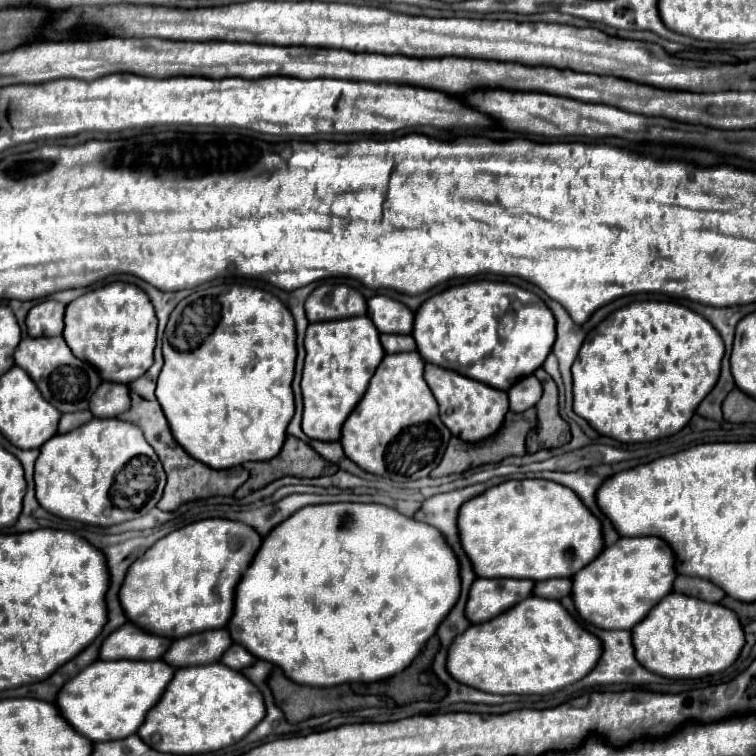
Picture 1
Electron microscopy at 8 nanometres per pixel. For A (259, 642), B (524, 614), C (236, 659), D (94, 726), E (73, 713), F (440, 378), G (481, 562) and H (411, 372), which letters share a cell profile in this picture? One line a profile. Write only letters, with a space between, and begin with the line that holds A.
A
B
C
D E
F
G
H

